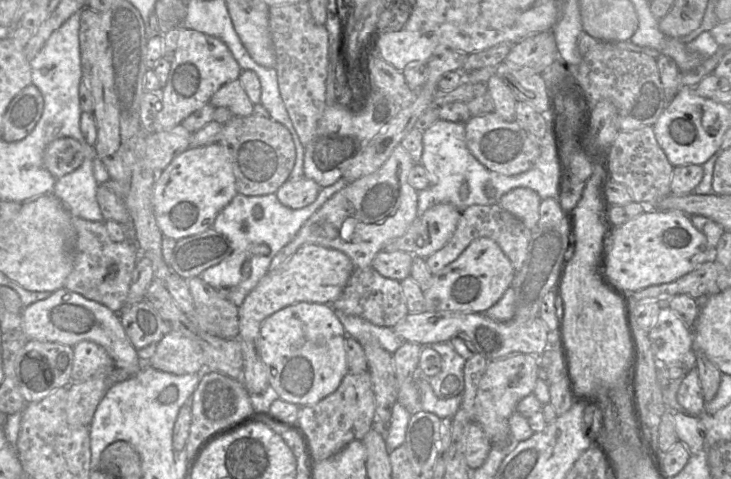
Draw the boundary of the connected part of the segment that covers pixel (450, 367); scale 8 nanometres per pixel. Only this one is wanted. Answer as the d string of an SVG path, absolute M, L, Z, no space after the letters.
M449 342L421 346L430 346L442 358L441 371L428 378L434 394L441 399L462 395L465 388L464 366L466 359L461 357Z

